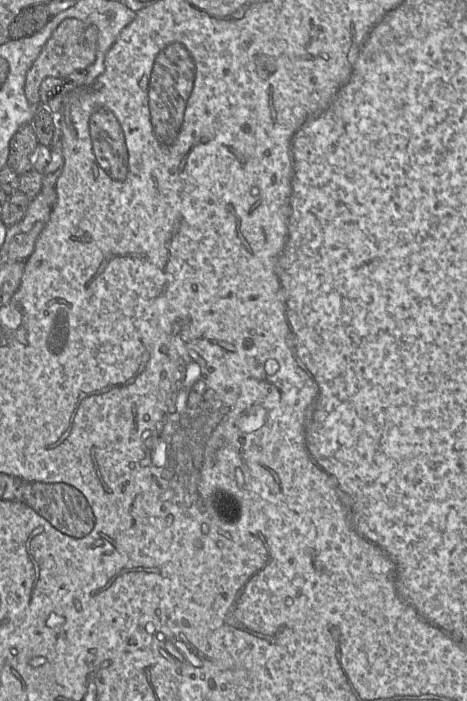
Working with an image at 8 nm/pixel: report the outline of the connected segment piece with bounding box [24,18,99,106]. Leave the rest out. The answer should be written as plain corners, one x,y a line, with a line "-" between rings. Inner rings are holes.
76,18
64,19
52,33
44,45
39,56
28,70
25,80
24,93
32,106
40,104
40,85
47,77
68,78
68,76
79,70
85,70
92,65
96,59
98,47
98,28
87,24

